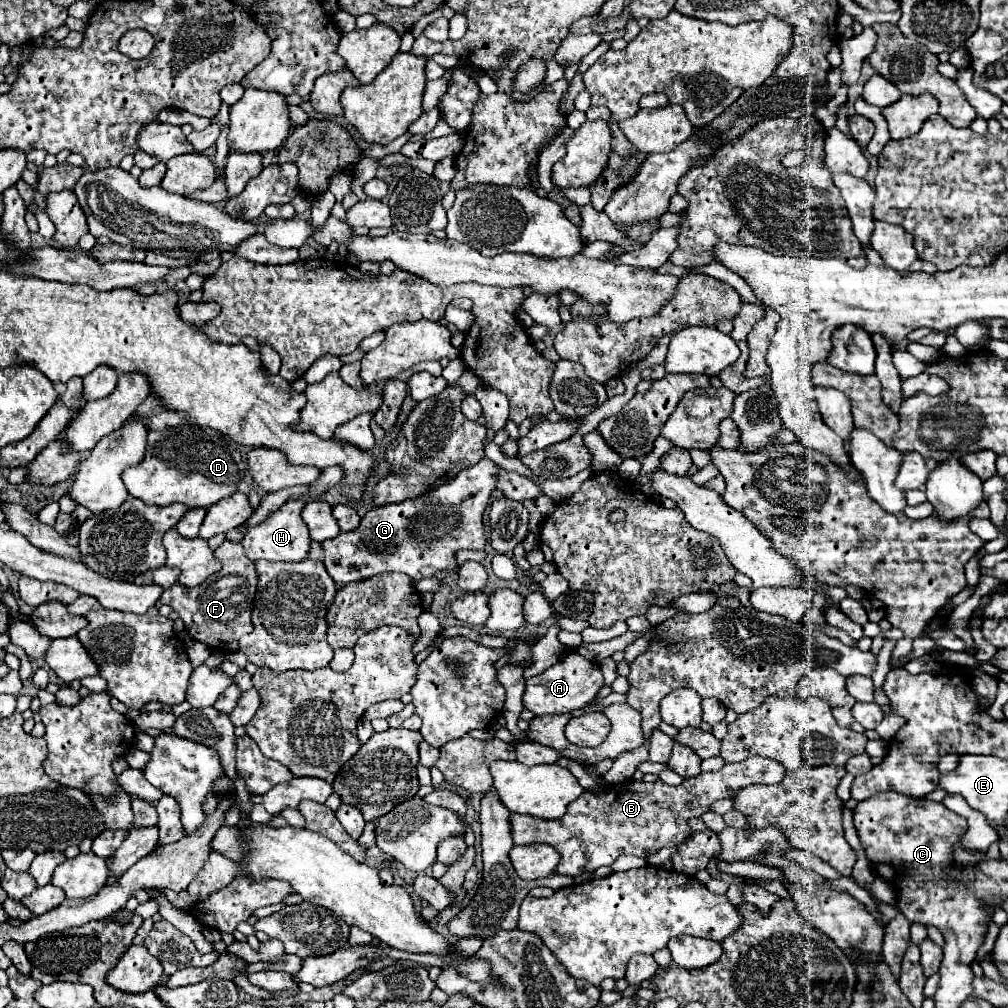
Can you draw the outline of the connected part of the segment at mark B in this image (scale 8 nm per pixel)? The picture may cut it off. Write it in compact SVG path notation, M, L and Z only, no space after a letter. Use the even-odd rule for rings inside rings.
M751 756L737 764L725 764L717 772L703 772L695 778L683 780L679 786L667 786L667 784L661 784L659 780L653 784L643 780L629 780L617 786L605 786L603 792L583 792L577 800L573 800L573 804L569 804L567 814L559 820L541 820L541 818L525 816L525 814L511 814L511 836L513 836L513 844L545 842L553 846L561 854L561 864L557 864L555 872L565 876L579 876L585 872L593 872L599 866L611 866L621 854L647 858L659 852L663 846L681 844L691 834L687 820L699 818L701 814L705 814L715 800L733 798L739 788L745 788L751 784L777 784L783 780L783 776L785 776L785 770L779 762L761 758L761 756Z

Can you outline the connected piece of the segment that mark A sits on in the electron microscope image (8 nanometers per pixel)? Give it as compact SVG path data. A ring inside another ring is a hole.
M569 652L565 658L561 658L557 664L547 668L543 674L529 678L525 682L525 694L523 694L523 706L529 708L535 714L565 714L573 712L577 708L587 706L595 700L597 692L603 686L603 674L601 668L579 656L577 652Z

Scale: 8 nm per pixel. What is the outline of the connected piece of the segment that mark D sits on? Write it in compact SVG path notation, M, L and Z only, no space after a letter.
M181 424L147 434L145 458L121 474L127 492L145 504L169 506L181 502L189 508L209 508L221 498L231 496L247 476L247 464L235 444L209 428Z

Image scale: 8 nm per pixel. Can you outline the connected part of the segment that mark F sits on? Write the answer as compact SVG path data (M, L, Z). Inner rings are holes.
M223 542L221 548L215 550L217 560L221 562L221 572L209 576L203 584L195 588L187 588L183 584L175 584L163 592L161 604L171 606L179 612L185 622L187 632L197 640L215 650L227 650L235 646L243 634L251 632L251 608L257 592L257 572L253 562L243 552L241 544Z

